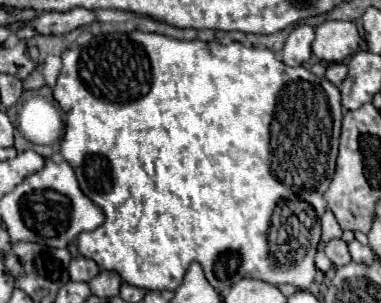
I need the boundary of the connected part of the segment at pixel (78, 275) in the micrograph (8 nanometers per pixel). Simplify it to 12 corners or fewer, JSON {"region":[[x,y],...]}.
{"region":[[84,257],[70,265],[72,281],[90,281],[98,267]]}

